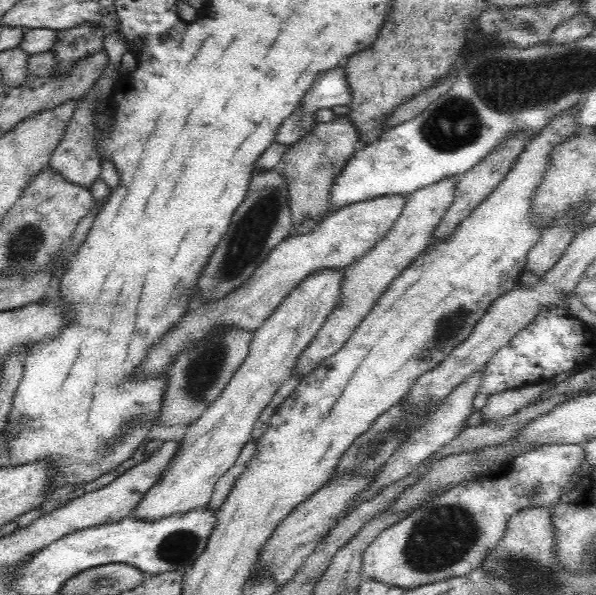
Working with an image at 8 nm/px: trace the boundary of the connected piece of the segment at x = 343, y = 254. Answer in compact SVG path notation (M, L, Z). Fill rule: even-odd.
M382 196L367 202L341 206L340 209L329 211L309 233L286 237L268 254L264 263L255 269L252 277L235 292L220 300L218 304L212 304L208 308L194 307L188 311L179 325L168 331L162 337L163 341L153 347L138 374L159 374L166 366L170 371L181 351L202 339L214 326L236 326L254 332L276 312L281 301L314 272L350 266L362 254L368 253L368 250L384 237L397 217L400 217L405 201L404 196Z

